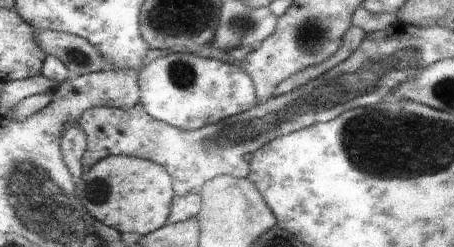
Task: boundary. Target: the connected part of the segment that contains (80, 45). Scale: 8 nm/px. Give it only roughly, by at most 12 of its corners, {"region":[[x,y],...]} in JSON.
{"region":[[37,31],[47,55],[71,76],[114,68],[83,37]]}

